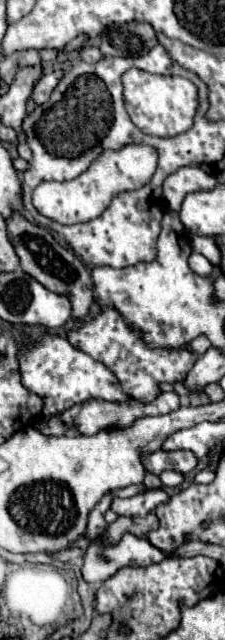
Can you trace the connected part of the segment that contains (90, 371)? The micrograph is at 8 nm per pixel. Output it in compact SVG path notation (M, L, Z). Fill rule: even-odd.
M44 336L36 346L28 346L20 356L22 368L22 384L40 394L44 398L44 410L68 410L74 404L84 402L86 398L100 400L124 400L124 392L120 390L114 372L110 372L102 362L94 360L86 352L74 348L68 340L58 336Z

